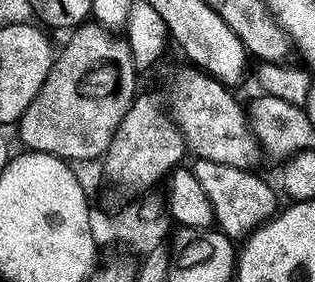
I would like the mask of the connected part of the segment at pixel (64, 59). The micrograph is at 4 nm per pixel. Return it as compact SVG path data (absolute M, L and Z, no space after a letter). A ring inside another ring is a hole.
M84 23L68 37L71 38L68 39L64 49L58 50L41 91L19 118L17 130L19 129L19 137L23 140L24 150L33 153L51 153L68 163L76 163L75 161L91 161L94 157L95 160L102 158L107 152L121 119L125 119L125 111L129 111L137 96L137 88L135 89L137 68L133 51L127 41L98 23Z

